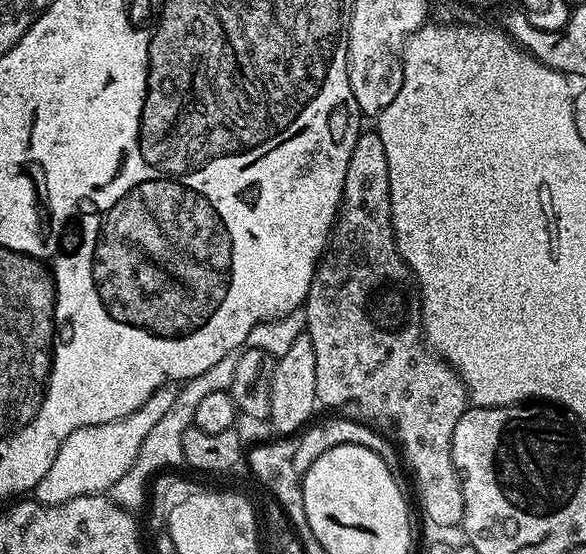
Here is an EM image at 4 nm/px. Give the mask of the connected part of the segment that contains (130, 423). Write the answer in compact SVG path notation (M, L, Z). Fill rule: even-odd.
M167 382L154 391L150 400L146 400L137 410L130 412L130 416L110 420L106 424L78 428L78 432L70 432L70 436L62 440L62 448L58 448L54 464L50 464L46 476L38 480L34 491L35 501L47 506L60 506L78 496L104 494L114 484L118 484L118 479L130 472L138 456L138 448L142 448L142 440L146 440L150 428L154 428L154 424L158 424L158 420L166 416L179 391L179 382Z

